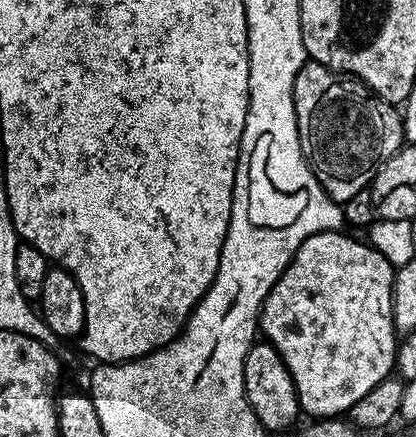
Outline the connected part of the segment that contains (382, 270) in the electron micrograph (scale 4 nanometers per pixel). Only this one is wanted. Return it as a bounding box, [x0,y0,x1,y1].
[260,228,398,420]

